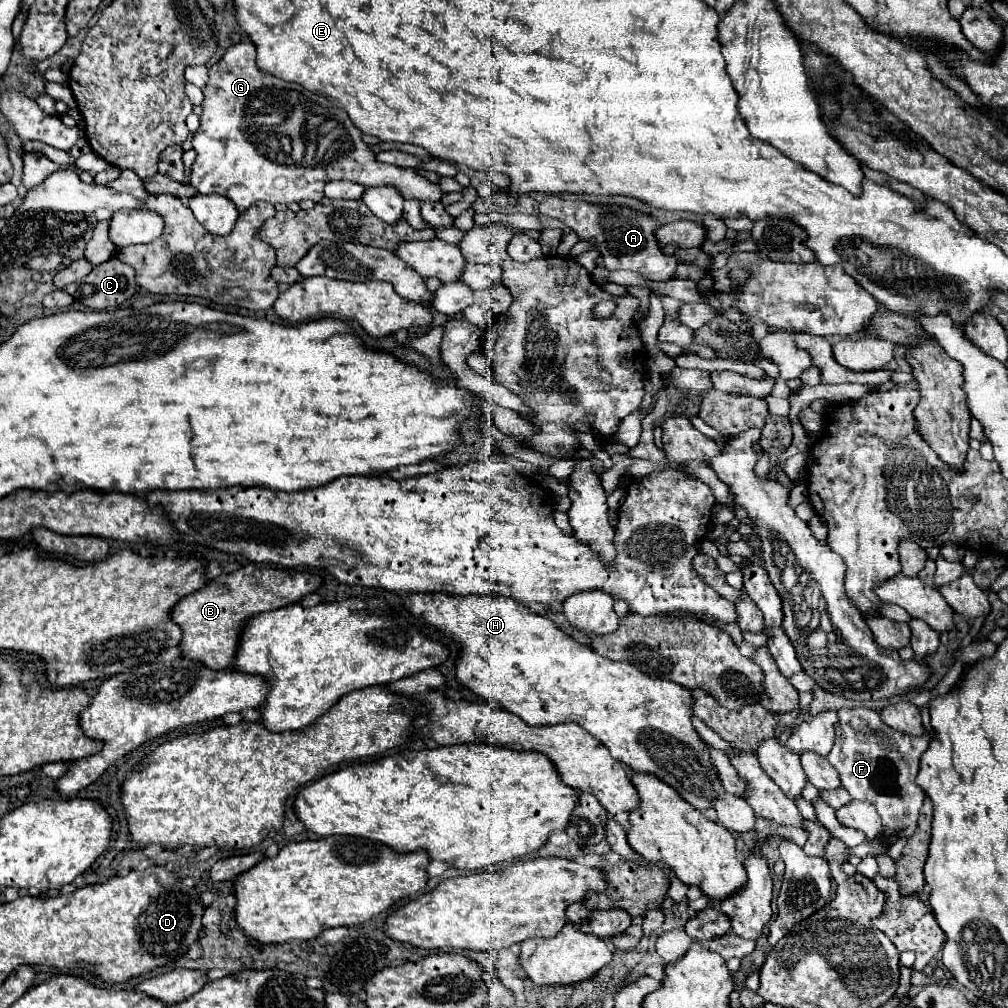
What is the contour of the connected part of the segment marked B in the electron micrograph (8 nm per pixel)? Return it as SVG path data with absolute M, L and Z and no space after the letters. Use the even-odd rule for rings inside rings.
M249 563L217 579L217 583L211 579L201 591L187 595L177 603L177 607L173 607L173 619L183 629L183 641L179 645L183 657L203 661L211 669L227 669L233 665L245 619L299 603L305 595L317 591L323 585L323 577L317 573L277 569L257 563Z

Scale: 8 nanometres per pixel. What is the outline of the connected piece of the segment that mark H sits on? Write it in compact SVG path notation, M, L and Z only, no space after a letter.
M405 595L405 605L415 617L461 643L463 649L457 659L457 677L465 687L501 703L503 709L519 715L525 723L533 727L565 721L579 723L625 767L659 777L699 811L711 809L725 791L719 773L711 763L709 747L693 727L695 699L687 687L665 679L651 679L631 663L605 659L587 645L565 635L551 619L533 613L521 603L513 603L513 599L493 599L489 595L467 595L465 599L449 595Z

